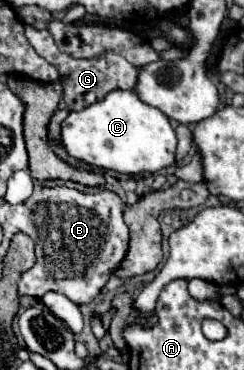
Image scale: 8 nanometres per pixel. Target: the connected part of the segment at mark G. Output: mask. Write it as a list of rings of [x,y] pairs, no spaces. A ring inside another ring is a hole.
[[[25,25],[25,37],[31,43],[31,47],[37,51],[37,55],[41,55],[43,59],[47,59],[49,63],[53,63],[61,75],[61,85],[63,85],[63,99],[69,107],[69,111],[81,111],[89,105],[93,105],[95,101],[103,101],[107,93],[115,91],[115,89],[127,89],[133,91],[137,85],[137,73],[139,69],[133,67],[127,59],[123,59],[117,53],[105,53],[101,59],[73,59],[71,55],[65,55],[61,51],[57,51],[57,45],[53,43],[53,37],[49,35],[47,29],[35,29],[31,25]]]

